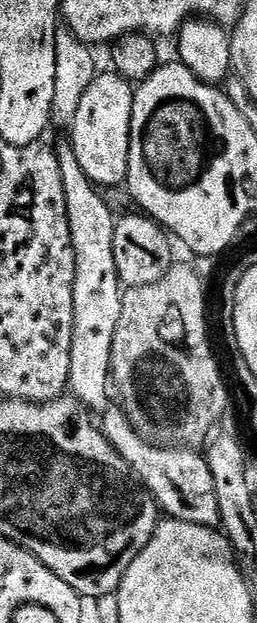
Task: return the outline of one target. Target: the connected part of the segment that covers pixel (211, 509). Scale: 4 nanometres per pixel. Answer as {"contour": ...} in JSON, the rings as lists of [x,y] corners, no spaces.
{"contour":[[[164,448],[160,456],[152,456],[148,466],[142,466],[145,487],[151,492],[161,511],[179,522],[196,523],[199,526],[220,526],[221,514],[218,512],[218,496],[208,462],[196,450],[184,448]]]}

